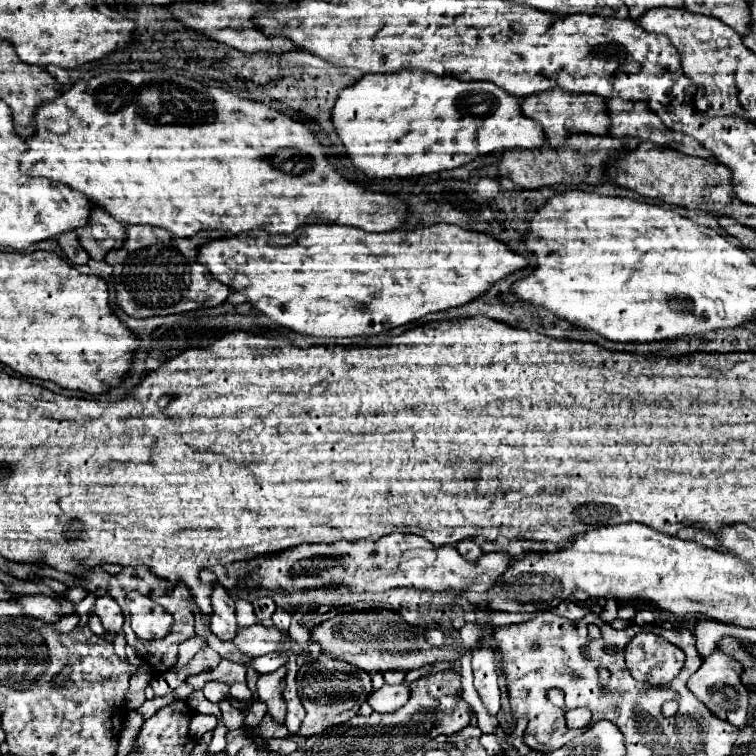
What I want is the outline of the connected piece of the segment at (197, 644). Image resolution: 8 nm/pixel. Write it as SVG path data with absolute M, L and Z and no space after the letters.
M195 635L195 637L187 639L185 643L181 643L181 647L179 647L179 659L177 659L177 665L175 667L181 667L181 663L189 661L203 645L205 645L205 639L201 639L199 635Z

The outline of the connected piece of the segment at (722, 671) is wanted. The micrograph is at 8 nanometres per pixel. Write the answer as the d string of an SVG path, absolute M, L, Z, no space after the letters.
M713 651L709 657L703 659L703 665L689 677L687 687L715 717L721 717L723 721L735 725L737 729L745 729L749 701L747 701L747 689L741 685L739 673L741 665L737 665L737 661L719 651Z

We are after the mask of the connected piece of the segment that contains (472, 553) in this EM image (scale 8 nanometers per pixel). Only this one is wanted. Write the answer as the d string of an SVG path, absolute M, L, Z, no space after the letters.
M463 539L463 541L459 541L457 543L457 549L459 549L459 553L465 557L465 559L469 559L469 561L475 561L483 551L481 551L481 547L475 543L475 539Z

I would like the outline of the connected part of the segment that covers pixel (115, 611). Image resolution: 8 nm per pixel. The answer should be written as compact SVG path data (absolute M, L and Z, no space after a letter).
M109 595L97 597L95 613L97 613L97 617L101 619L101 623L103 623L103 627L107 631L111 631L111 633L119 633L121 631L121 627L123 627L123 611Z

